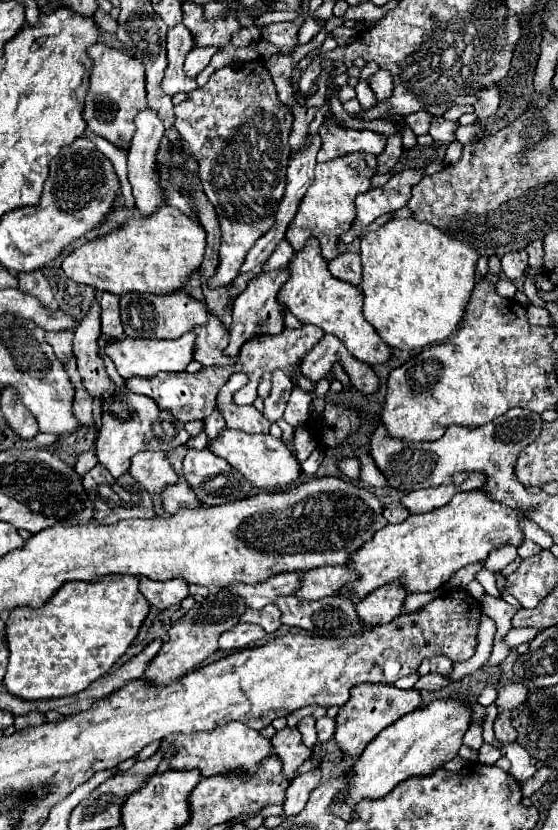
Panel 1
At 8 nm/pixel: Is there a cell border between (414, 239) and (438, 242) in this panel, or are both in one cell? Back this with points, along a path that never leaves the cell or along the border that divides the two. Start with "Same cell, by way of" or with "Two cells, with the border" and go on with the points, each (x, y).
Same cell, by way of (426, 241)

